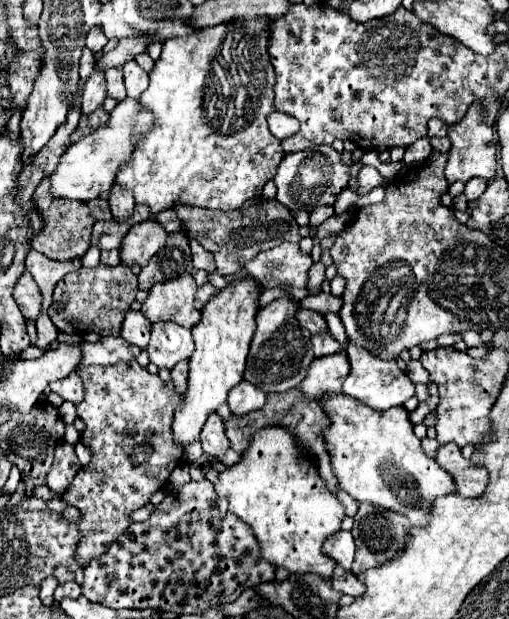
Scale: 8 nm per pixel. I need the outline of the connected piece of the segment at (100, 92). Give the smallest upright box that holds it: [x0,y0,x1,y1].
[82,70,108,114]

